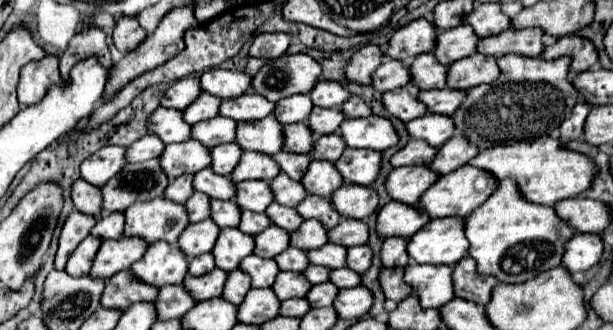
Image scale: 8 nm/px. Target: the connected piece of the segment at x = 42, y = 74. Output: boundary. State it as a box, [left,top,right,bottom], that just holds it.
[17,56,63,106]

